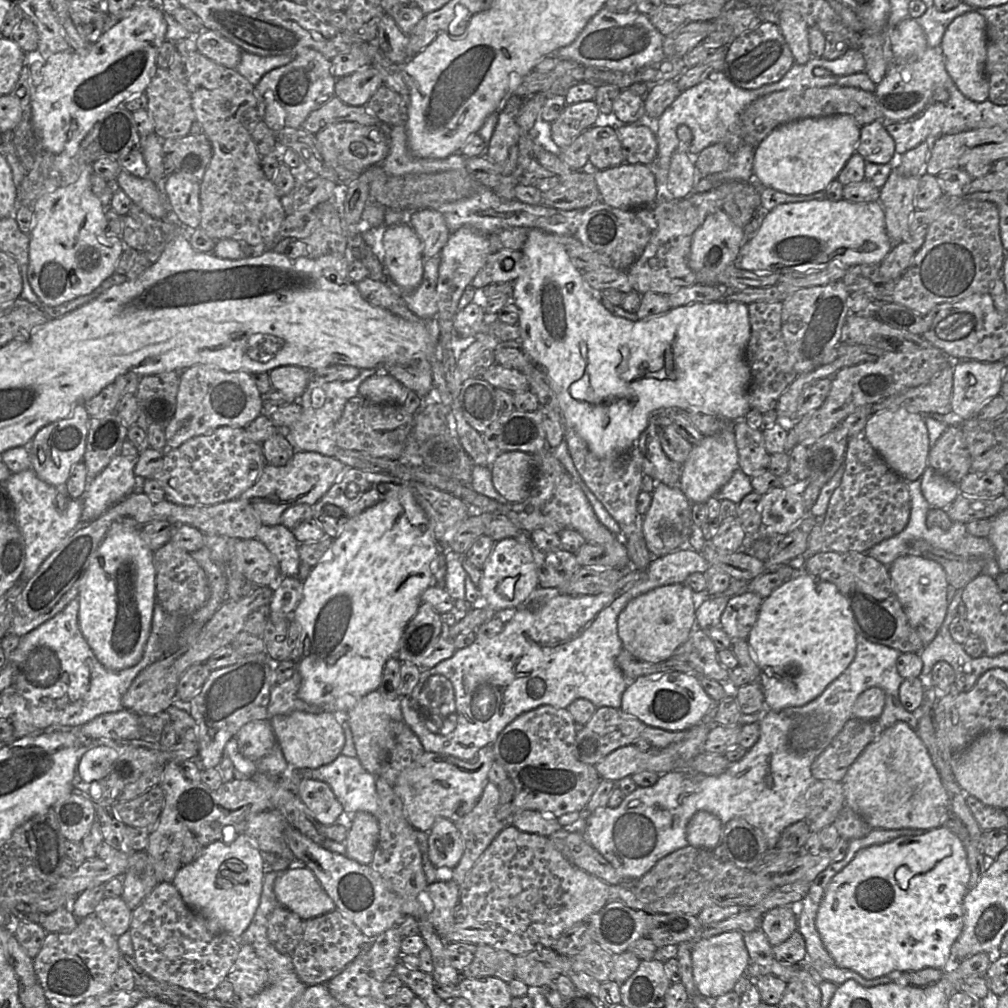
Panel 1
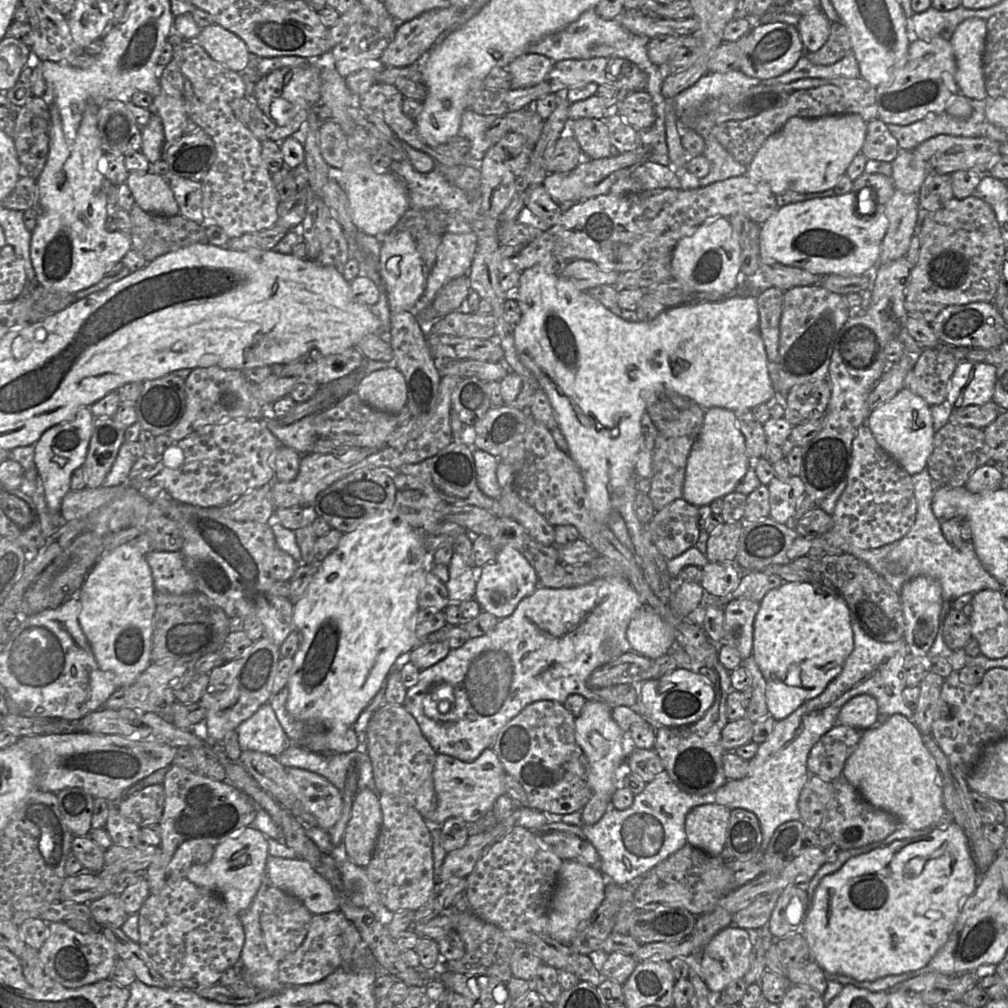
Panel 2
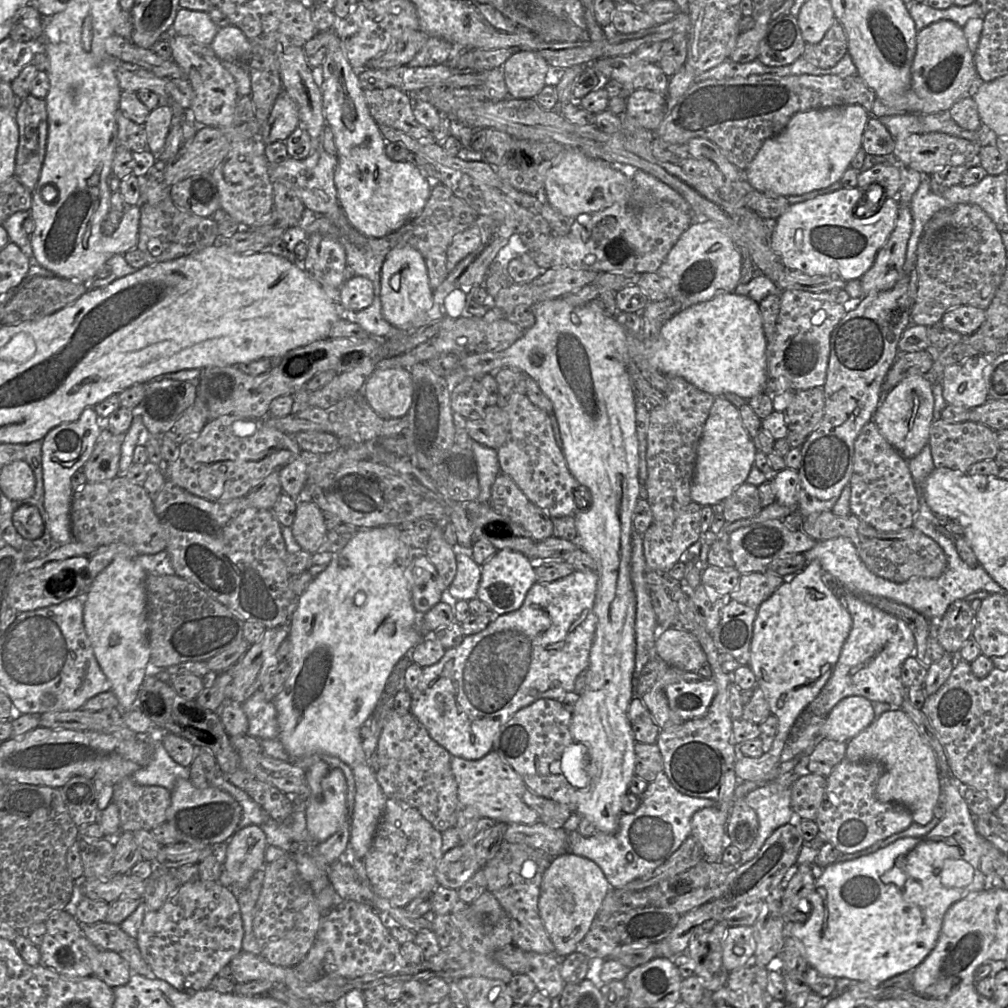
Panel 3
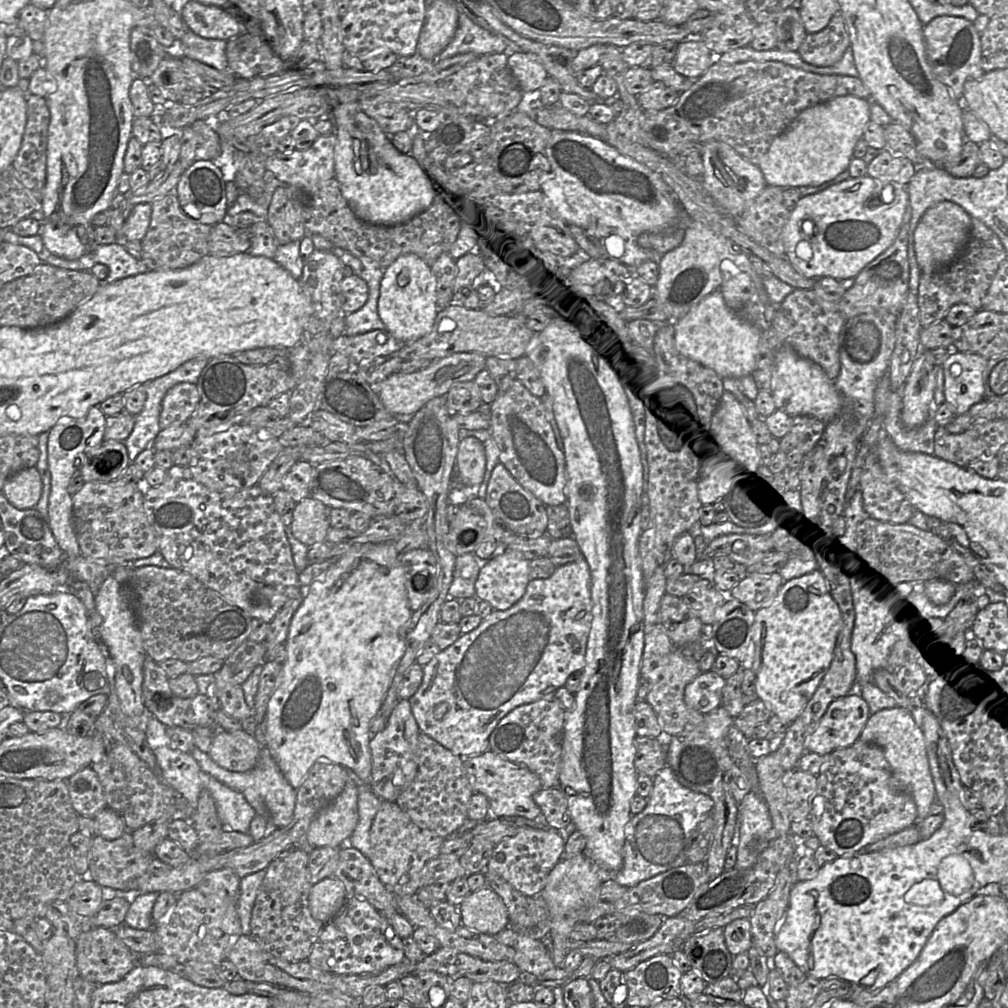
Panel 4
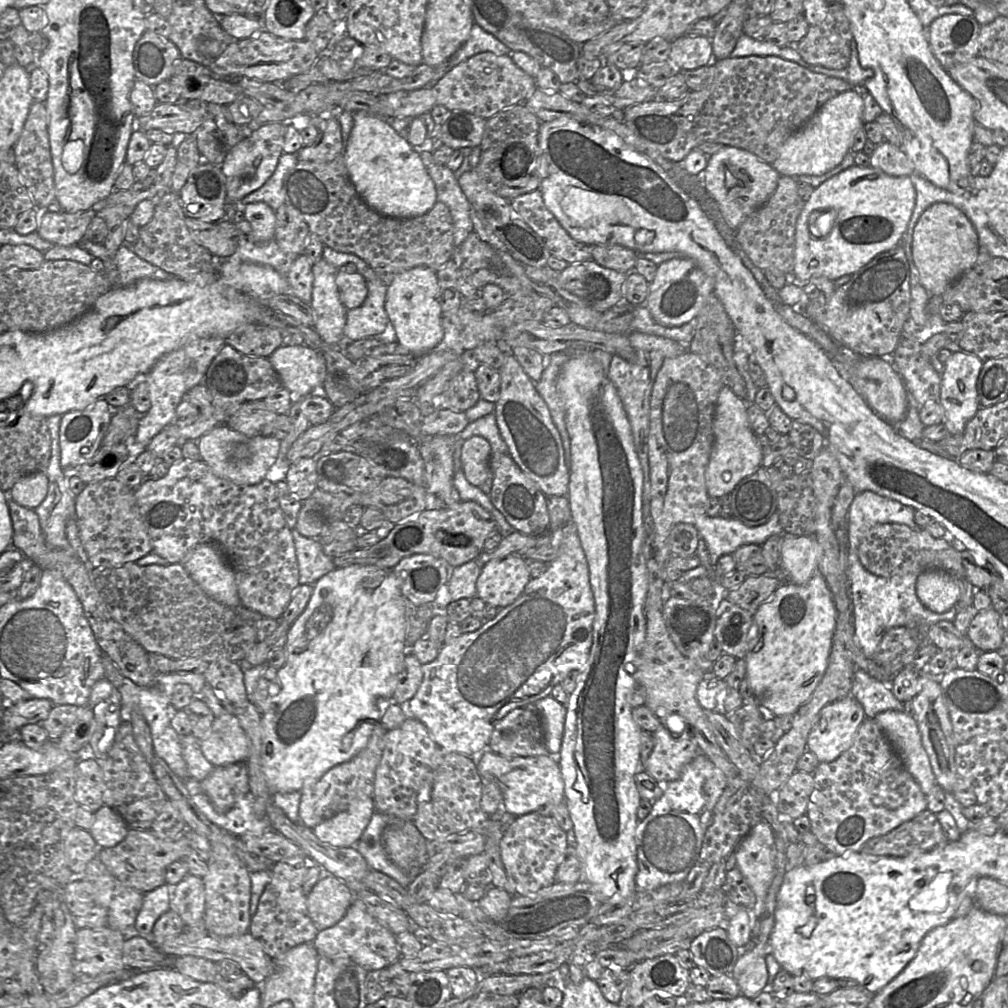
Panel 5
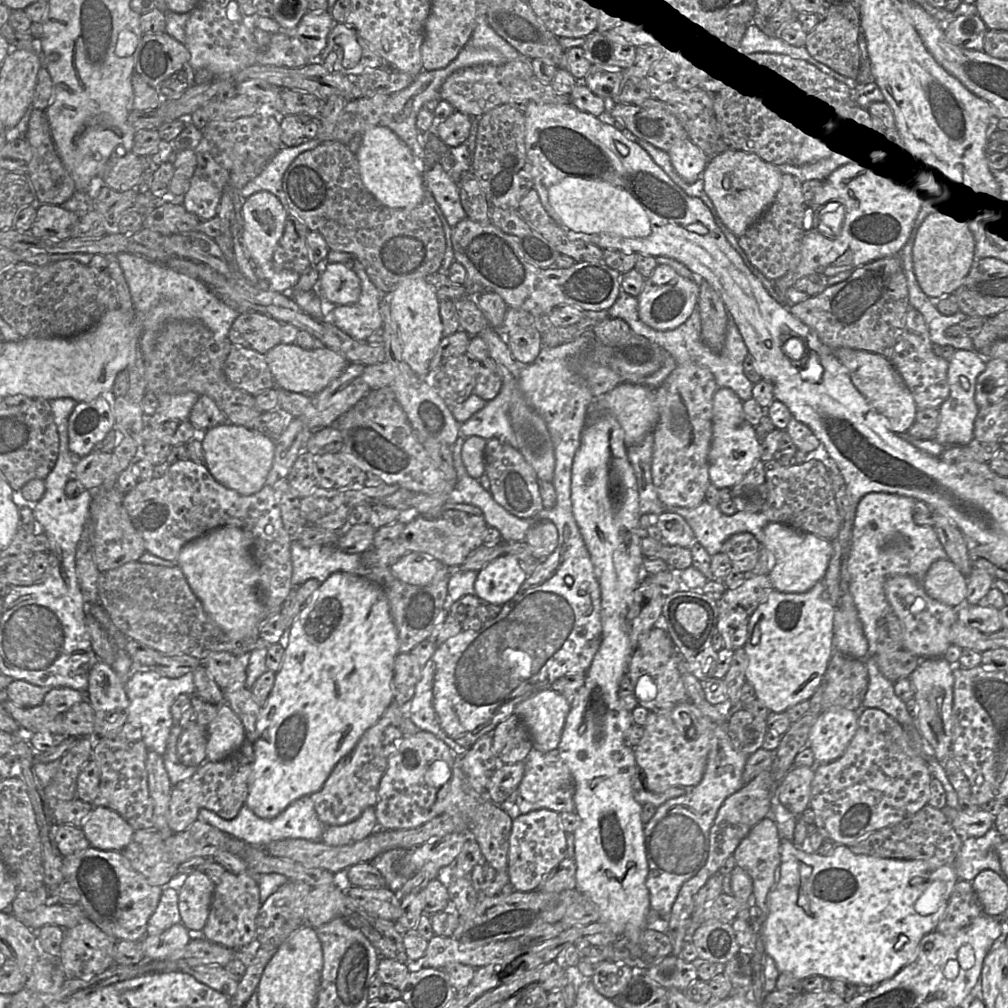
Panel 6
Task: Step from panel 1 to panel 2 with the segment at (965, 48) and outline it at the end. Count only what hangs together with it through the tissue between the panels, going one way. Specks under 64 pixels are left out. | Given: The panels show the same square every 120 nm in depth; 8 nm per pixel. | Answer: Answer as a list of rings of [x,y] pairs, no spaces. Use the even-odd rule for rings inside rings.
[[[968,18],[956,27],[950,39],[956,59],[959,91],[972,100],[982,101],[988,97],[983,71],[986,36],[986,20]]]

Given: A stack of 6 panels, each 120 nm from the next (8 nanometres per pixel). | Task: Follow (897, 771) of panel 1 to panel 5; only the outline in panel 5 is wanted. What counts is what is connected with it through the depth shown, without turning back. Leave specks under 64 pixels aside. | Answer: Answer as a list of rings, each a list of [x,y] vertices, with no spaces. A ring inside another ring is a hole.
[[[895,710],[881,712],[873,719],[890,741],[907,771],[927,796],[936,781],[916,719],[904,711]]]

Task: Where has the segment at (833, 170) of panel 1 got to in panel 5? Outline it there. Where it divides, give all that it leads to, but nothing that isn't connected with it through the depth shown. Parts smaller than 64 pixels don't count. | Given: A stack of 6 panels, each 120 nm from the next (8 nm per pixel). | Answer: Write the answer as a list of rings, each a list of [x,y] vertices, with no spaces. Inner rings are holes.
[[[850,89],[824,103],[782,144],[772,166],[780,175],[822,175],[841,163],[851,150],[855,133],[864,126],[862,91]]]

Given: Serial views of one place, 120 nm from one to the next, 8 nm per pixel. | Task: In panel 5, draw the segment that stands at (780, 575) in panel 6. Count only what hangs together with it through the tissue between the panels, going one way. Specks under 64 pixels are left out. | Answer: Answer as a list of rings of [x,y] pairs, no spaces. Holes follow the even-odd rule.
[[[782,534],[780,567],[790,582],[802,585],[818,574],[820,557],[821,549],[813,536]]]

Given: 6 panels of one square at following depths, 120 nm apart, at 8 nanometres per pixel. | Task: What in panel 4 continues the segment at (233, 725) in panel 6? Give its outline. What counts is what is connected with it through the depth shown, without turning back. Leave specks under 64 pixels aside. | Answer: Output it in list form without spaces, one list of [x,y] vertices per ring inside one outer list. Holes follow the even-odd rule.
[[[217,731],[208,755],[219,766],[234,772],[252,770],[258,761],[260,744],[246,731]]]

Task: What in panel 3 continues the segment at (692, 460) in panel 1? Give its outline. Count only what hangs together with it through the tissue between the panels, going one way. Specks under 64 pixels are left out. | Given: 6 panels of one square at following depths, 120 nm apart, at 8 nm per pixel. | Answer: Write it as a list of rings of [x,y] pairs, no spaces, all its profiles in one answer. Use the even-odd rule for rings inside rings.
[[[724,396],[716,397],[697,449],[690,490],[692,501],[701,507],[722,503],[738,486],[746,483],[756,452],[754,440],[743,425],[739,408]]]

